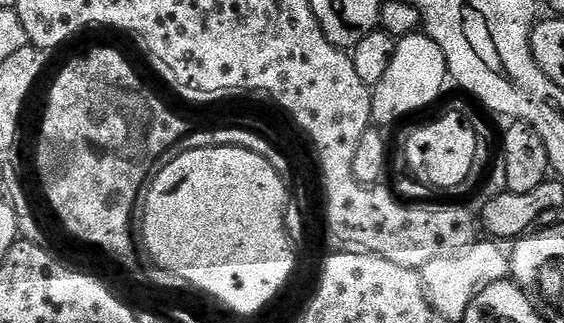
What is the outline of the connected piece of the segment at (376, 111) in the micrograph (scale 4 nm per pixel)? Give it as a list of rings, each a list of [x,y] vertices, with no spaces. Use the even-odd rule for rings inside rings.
[[[417,31],[399,38],[390,59],[390,67],[386,67],[386,75],[382,75],[382,79],[372,89],[373,122],[380,127],[392,125],[434,104],[444,89],[444,81],[448,80],[446,55],[442,55],[442,47],[438,47],[438,43],[434,43],[427,33]]]

